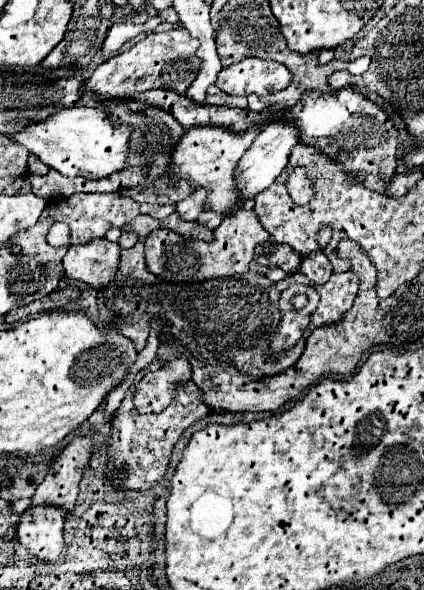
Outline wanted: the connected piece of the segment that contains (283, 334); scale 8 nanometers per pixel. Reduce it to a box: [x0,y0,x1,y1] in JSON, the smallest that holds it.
[271,284,319,356]

